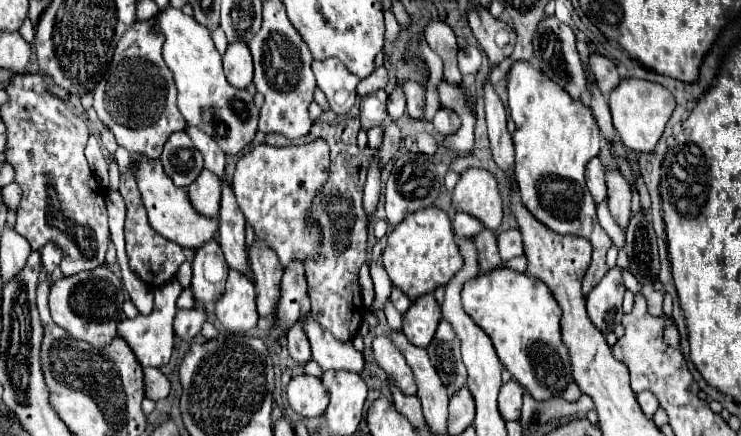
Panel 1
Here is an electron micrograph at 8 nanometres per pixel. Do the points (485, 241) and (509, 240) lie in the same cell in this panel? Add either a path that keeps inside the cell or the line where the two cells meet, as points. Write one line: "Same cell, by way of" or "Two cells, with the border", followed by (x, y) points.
Two cells, with the border (497, 237), (497, 246), (499, 249), (499, 254), (500, 257), (503, 259), (504, 263)

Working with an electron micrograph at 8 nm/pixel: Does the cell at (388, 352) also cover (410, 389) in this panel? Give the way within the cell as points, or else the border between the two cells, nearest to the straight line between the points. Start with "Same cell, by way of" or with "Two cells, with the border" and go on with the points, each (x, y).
Same cell, by way of (396, 369)

